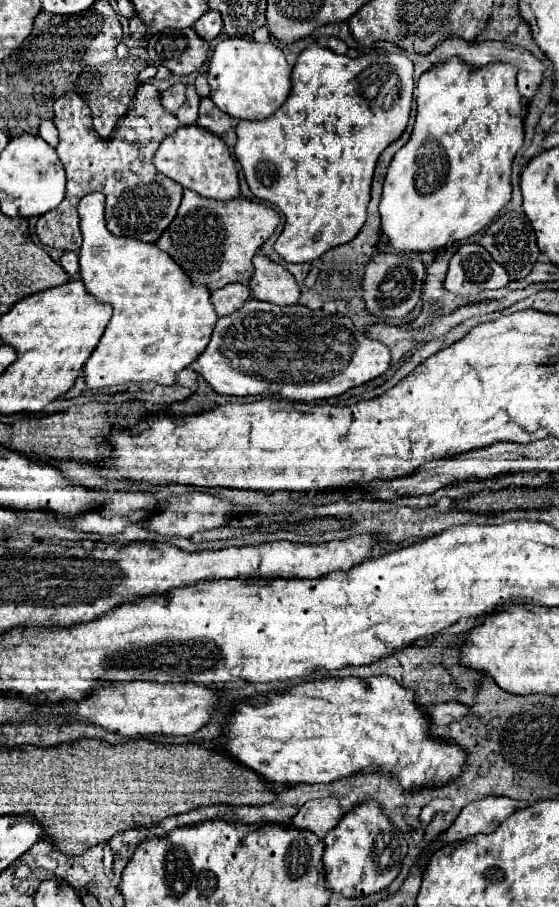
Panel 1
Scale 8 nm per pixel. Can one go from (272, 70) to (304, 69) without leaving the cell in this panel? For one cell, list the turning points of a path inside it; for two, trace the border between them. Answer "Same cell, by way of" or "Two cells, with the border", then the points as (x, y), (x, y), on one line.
Two cells, with the border (236, 121), (267, 119), (284, 104), (291, 91), (293, 63)

